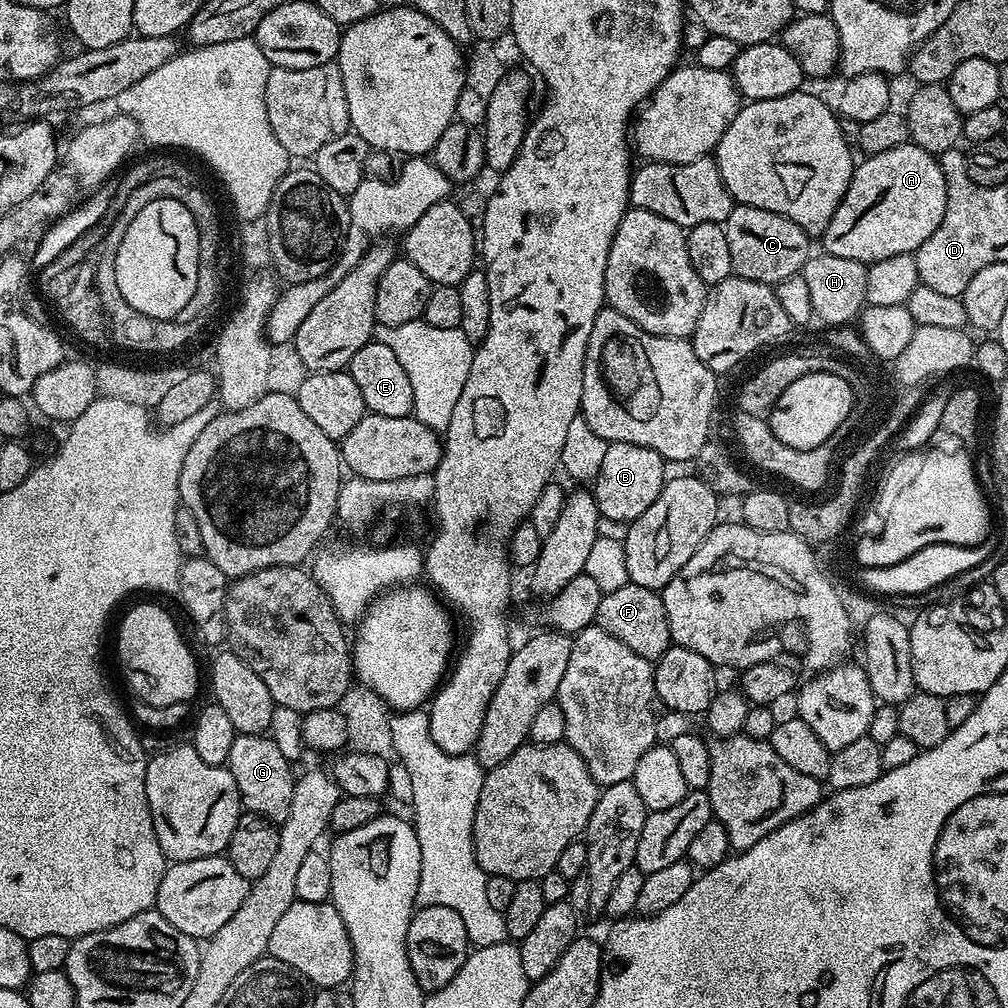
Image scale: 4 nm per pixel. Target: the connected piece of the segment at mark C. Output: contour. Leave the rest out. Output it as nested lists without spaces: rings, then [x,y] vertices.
[[[736,204],[723,225],[732,271],[737,276],[775,286],[797,275],[808,261],[810,237],[797,224],[790,222],[788,216],[774,214],[758,206]]]

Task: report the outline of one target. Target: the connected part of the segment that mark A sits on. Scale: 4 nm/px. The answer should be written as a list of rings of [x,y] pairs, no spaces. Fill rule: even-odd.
[[[909,142],[902,146],[894,146],[894,150],[882,150],[882,154],[864,156],[861,161],[861,164],[859,161],[853,167],[850,186],[846,190],[842,202],[838,202],[838,210],[834,210],[834,218],[830,218],[830,226],[826,226],[822,237],[823,251],[834,254],[838,258],[854,258],[866,265],[874,263],[875,260],[894,258],[894,254],[906,254],[907,252],[914,254],[920,249],[922,242],[926,242],[926,238],[930,238],[930,234],[934,234],[934,230],[938,230],[938,226],[942,222],[942,214],[946,214],[946,178],[939,159],[933,153],[922,150],[918,145]]]

